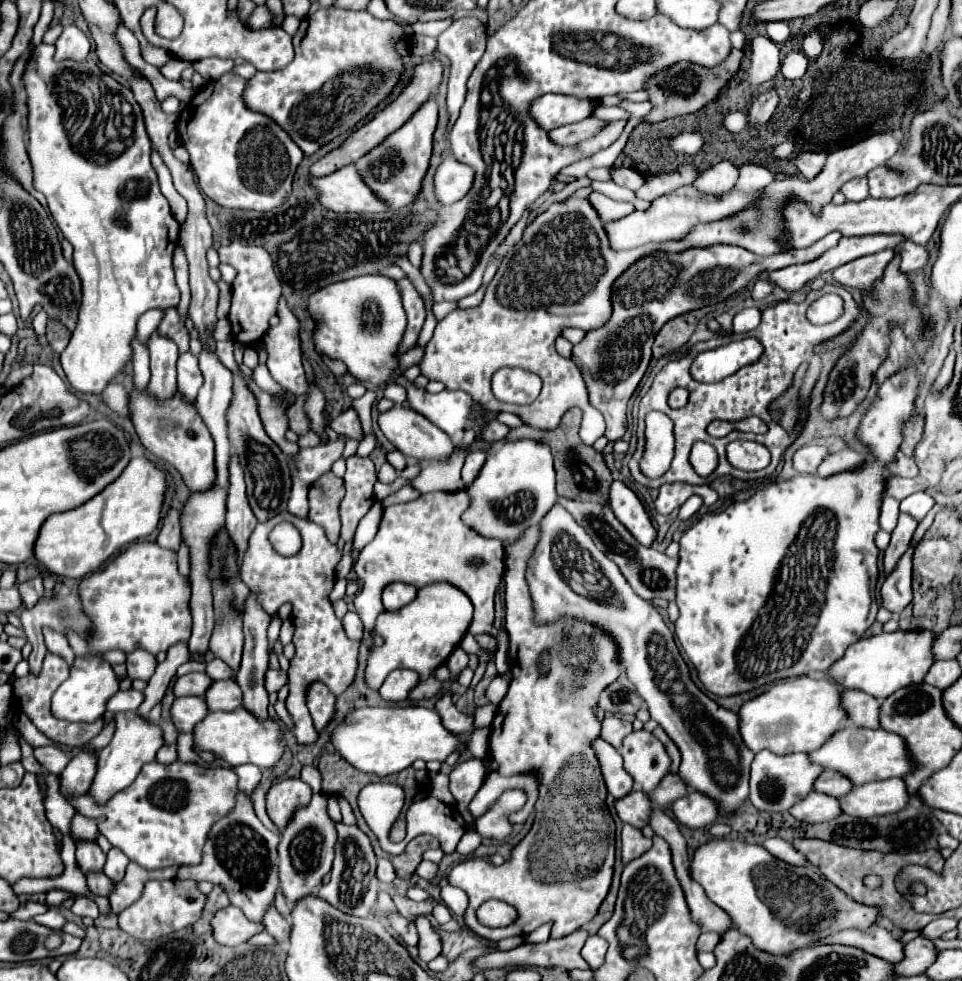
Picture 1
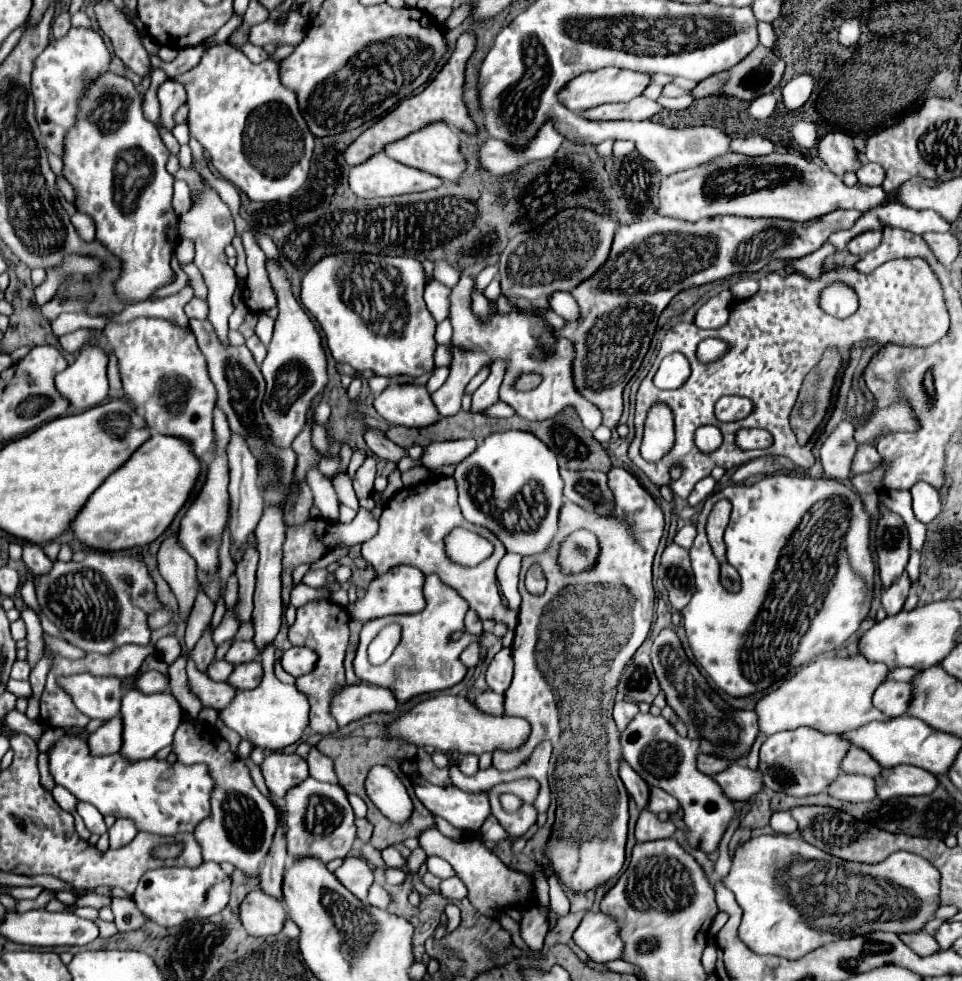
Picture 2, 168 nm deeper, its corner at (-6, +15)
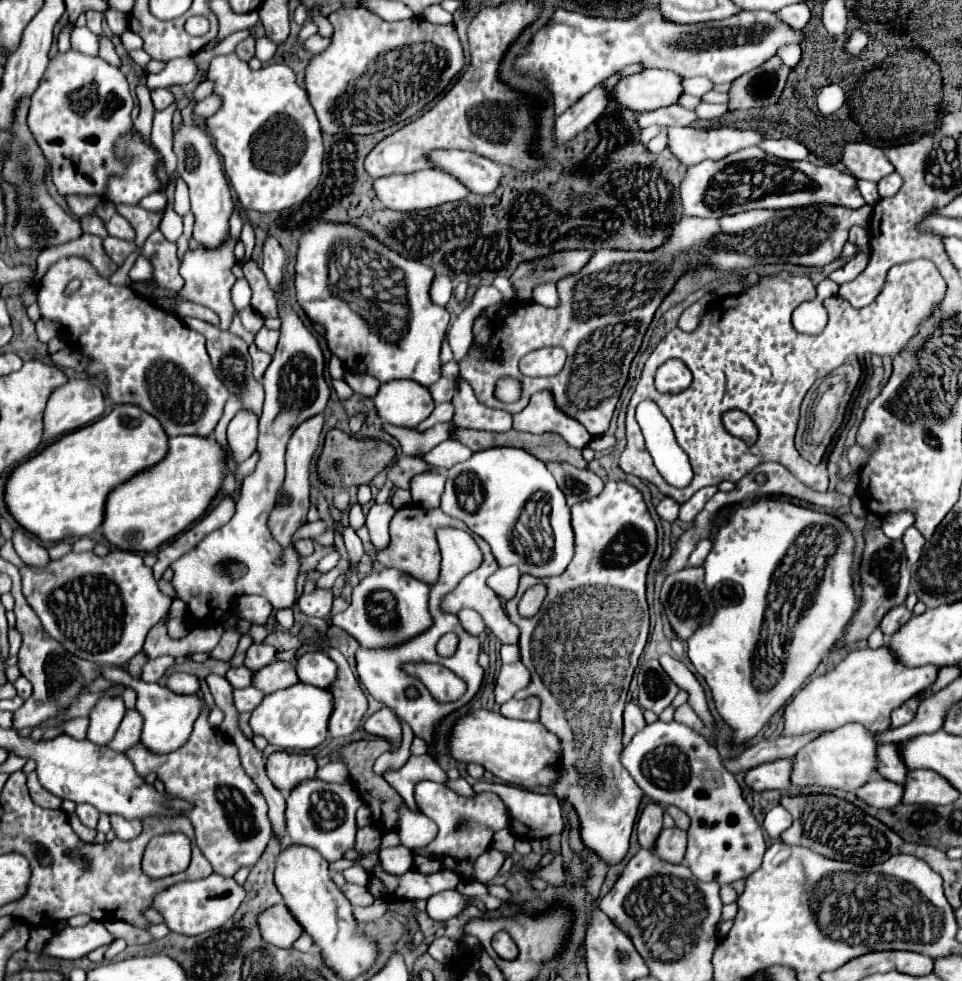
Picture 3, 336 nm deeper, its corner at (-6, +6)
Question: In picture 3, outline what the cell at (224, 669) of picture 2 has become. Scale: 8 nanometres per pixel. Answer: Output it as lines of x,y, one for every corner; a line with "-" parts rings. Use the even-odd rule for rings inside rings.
236,667
236,669
230,669
226,673
226,679
228,683
234,687
234,689
244,689
250,685
250,677
252,677
252,671
246,669
246,667

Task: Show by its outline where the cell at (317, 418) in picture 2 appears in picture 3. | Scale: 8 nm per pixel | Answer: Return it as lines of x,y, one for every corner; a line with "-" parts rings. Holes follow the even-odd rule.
310,417
310,421
304,421
294,435
290,437
288,443
288,451
286,451
286,479
282,485
282,501
278,505
274,505
270,519
268,519
268,529
272,533
272,537
286,549
292,545
292,535
296,533
296,529
306,521
306,513
310,507
310,463
312,457
318,449
318,441
320,441
320,431
322,431
322,423
324,417

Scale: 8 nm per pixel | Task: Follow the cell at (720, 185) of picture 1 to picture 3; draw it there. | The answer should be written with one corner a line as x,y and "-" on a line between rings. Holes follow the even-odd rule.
764,139
764,141
758,143
758,147
760,147
762,151
766,151
766,153
772,153
774,157
786,159
786,161
806,159
808,153
810,153
802,143
798,143
798,141
794,141
794,139
778,139
778,141
774,141
774,139

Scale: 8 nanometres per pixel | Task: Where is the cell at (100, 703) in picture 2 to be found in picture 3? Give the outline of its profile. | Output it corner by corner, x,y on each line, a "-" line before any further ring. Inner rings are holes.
100,697
88,715
88,739
96,745
106,745
114,737
124,713
126,707
120,697

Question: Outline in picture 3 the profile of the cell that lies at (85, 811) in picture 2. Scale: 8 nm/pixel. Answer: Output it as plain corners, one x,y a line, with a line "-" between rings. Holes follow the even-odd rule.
78,805
78,807
76,807
76,813
78,813
80,821
82,821
86,827
96,829
96,825
98,825
98,815
100,815
100,813
98,813
92,805

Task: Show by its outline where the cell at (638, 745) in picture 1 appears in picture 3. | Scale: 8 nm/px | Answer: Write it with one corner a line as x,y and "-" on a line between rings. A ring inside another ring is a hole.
676,721
648,723
622,749
620,763
628,769
648,799
658,805
674,805
690,817
692,823
688,829
684,865
700,881
730,885
758,869
766,851
762,829
752,817
738,781
732,773
722,769
718,749
708,745
702,735

